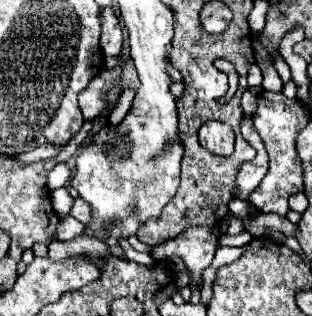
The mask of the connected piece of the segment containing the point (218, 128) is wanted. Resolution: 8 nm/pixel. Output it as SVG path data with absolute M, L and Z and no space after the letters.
M212 120L202 124L198 138L200 138L200 144L212 154L230 156L234 151L235 135L224 122Z

